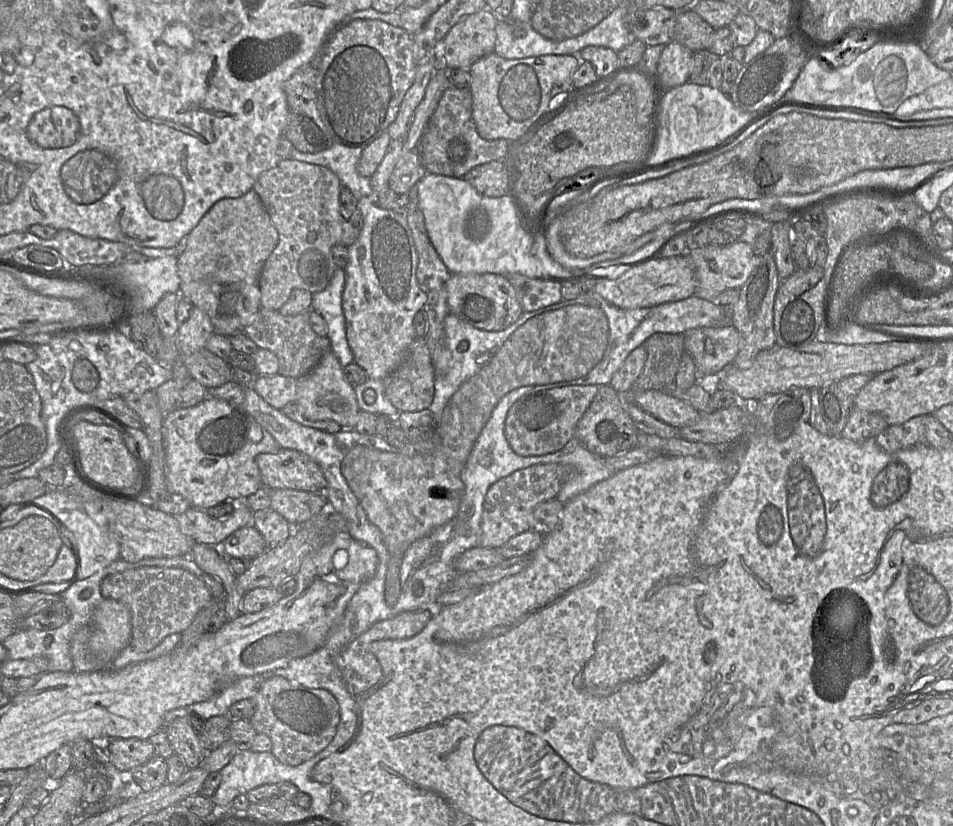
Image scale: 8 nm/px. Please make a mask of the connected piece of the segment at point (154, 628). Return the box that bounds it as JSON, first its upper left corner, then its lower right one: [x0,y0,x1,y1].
[100,567,213,651]

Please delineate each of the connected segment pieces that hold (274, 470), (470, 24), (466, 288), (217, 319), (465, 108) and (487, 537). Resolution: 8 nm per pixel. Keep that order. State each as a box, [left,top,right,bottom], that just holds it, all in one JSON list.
[[256,449,327,493],[439,8,498,69],[445,274,523,331],[177,189,278,337],[418,86,509,178],[478,463,573,548]]

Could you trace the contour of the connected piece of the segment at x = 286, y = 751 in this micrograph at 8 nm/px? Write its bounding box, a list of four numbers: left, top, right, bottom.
[249,676,340,766]

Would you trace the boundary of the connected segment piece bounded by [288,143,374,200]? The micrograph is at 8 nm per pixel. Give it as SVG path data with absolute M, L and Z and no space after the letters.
M333 143L329 149L318 153L303 153L293 149L288 159L327 167L337 175L342 187L348 188L358 200L374 198L370 178L357 172L363 149Z

